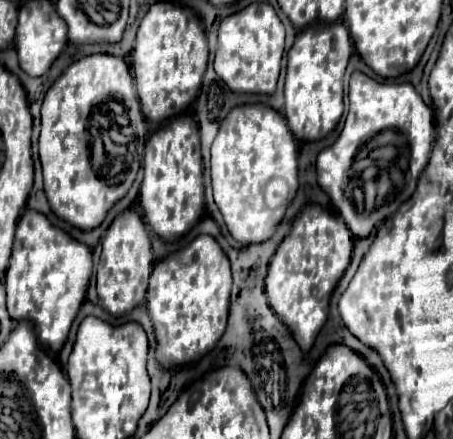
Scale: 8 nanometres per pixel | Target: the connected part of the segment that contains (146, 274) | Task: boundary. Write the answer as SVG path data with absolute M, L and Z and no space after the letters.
M134 210L122 212L112 222L102 240L102 256L96 274L96 292L102 300L104 310L108 310L112 316L124 316L132 312L136 306L140 306L146 298L152 266L154 256L150 248L150 236L146 232L142 218Z

